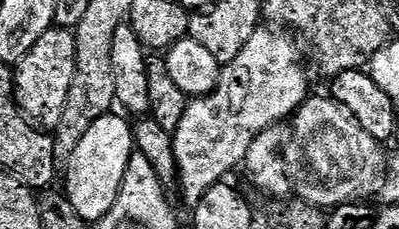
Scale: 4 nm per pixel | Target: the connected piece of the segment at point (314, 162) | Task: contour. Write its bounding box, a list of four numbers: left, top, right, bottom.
[283,96,383,211]

